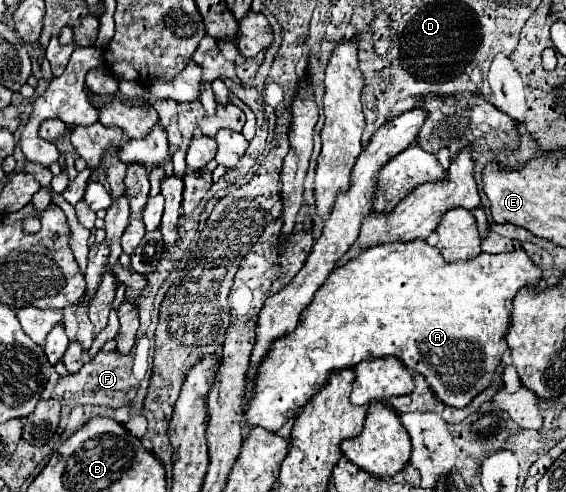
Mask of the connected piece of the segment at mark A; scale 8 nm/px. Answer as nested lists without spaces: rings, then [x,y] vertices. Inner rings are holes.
[[[425,240],[367,248],[347,264],[335,268],[315,292],[313,302],[301,312],[299,326],[271,344],[253,380],[251,400],[245,408],[245,424],[249,428],[261,426],[267,432],[277,432],[325,386],[331,370],[353,368],[363,360],[385,356],[397,356],[407,368],[425,376],[443,404],[465,408],[493,384],[493,374],[501,364],[501,334],[509,328],[515,294],[527,284],[535,286],[539,280],[541,270],[521,250],[479,254],[467,262],[445,262],[441,252]]]

